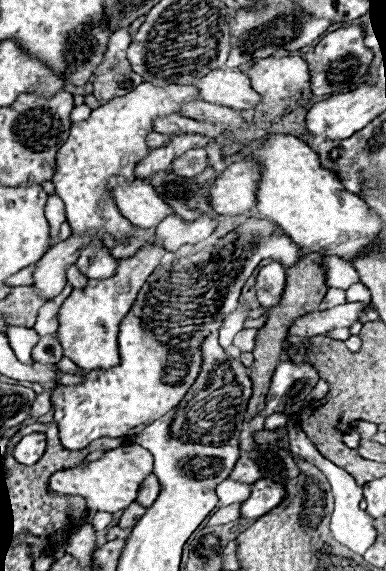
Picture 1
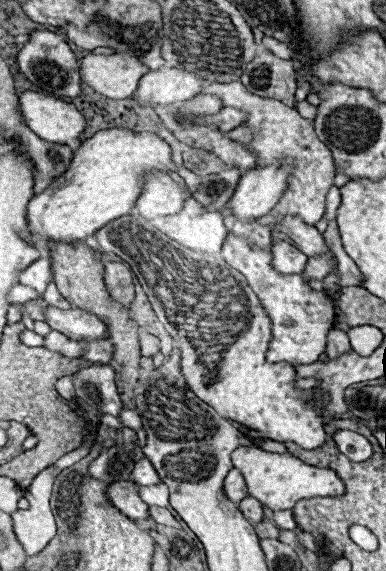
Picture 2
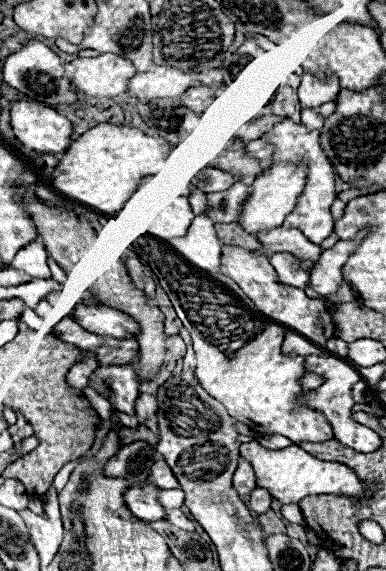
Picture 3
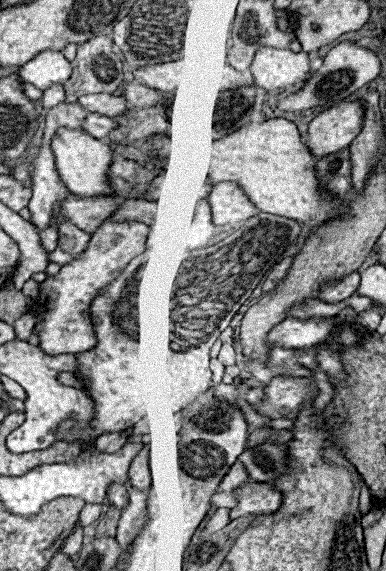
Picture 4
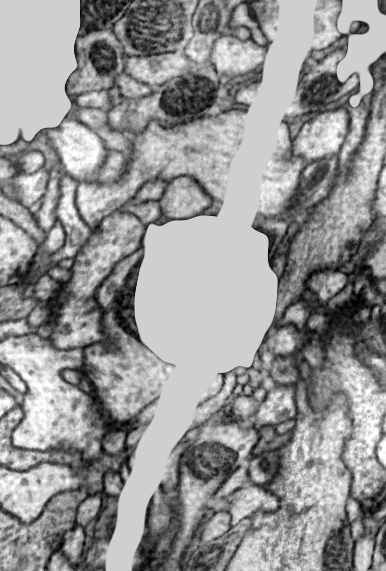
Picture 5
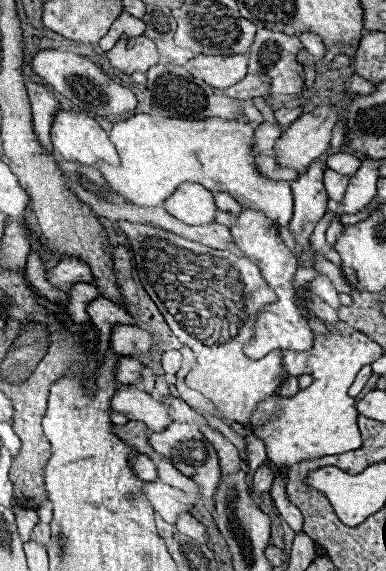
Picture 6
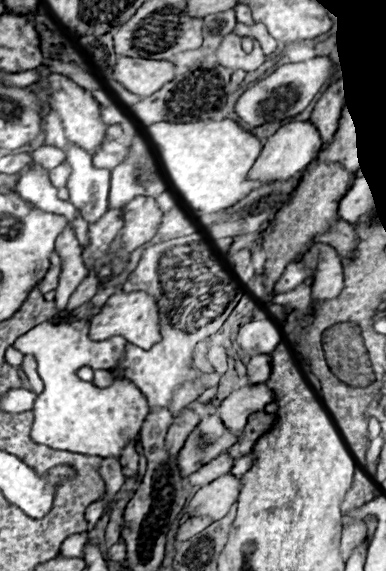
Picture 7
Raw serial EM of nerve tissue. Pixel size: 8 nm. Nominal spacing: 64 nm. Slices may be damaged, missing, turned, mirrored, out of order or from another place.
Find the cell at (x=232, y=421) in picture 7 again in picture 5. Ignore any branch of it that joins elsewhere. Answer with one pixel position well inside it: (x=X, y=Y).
(x=280, y=406)

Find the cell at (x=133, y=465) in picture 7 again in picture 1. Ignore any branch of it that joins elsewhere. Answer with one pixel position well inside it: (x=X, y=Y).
(x=132, y=515)

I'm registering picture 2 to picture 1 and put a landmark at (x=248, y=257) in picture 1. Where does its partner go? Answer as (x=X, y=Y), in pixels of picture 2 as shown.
(x=137, y=257)

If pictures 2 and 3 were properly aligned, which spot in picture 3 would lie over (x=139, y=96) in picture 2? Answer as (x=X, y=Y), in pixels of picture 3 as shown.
(x=122, y=99)

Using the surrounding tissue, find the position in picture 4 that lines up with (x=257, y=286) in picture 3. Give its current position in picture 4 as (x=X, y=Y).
(x=108, y=265)

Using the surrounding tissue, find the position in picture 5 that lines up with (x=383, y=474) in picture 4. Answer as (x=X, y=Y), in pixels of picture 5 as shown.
(x=372, y=476)

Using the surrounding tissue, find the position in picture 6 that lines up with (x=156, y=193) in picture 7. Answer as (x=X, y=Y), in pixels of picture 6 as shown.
(x=246, y=204)

